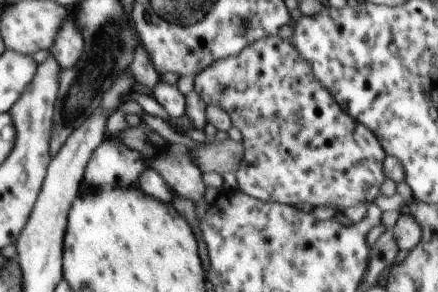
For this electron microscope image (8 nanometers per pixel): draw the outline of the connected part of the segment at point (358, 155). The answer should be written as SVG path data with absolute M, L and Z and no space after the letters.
M269 36L248 45L245 49L242 49L239 55L229 56L212 63L206 70L196 75L194 90L203 99L207 107L214 105L220 107L220 110L223 110L225 113L228 113L231 125L242 132L242 143L245 153L239 169L236 171L236 178L238 179L238 189L248 196L256 195L256 189L258 189L258 175L250 177L250 165L254 165L256 157L258 157L256 173L262 175L262 185L268 185L268 189L260 189L260 191L262 191L262 195L266 195L268 199L272 199L272 202L288 203L290 206L298 205L298 203L308 203L312 208L330 206L336 207L337 210L343 213L346 209L356 207L359 204L373 204L379 197L380 187L385 181L383 162L387 156L384 149L379 145L378 139L364 125L361 125L342 111L338 103L332 98L332 95L314 78L309 64L306 64L306 61L300 58L298 51L291 43L291 39L280 36Z

